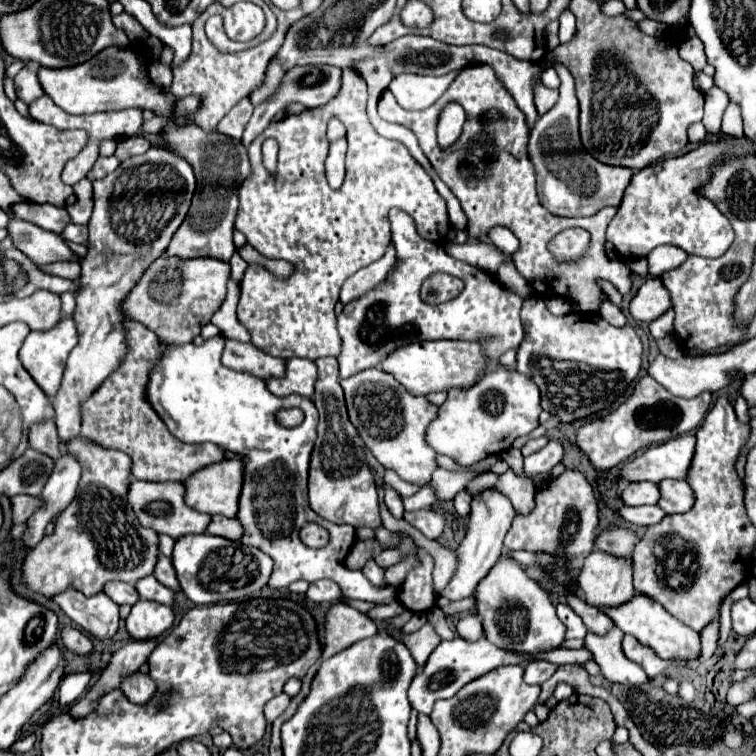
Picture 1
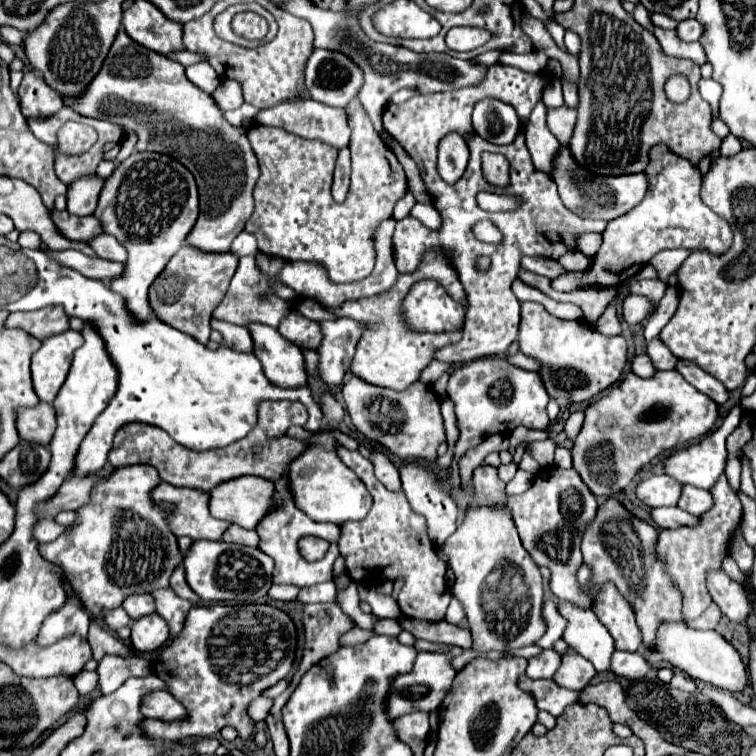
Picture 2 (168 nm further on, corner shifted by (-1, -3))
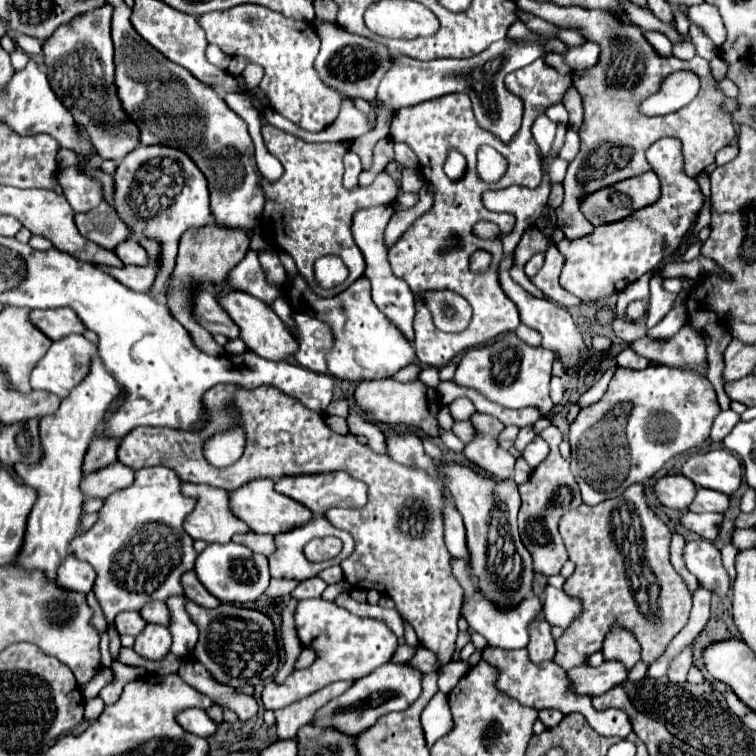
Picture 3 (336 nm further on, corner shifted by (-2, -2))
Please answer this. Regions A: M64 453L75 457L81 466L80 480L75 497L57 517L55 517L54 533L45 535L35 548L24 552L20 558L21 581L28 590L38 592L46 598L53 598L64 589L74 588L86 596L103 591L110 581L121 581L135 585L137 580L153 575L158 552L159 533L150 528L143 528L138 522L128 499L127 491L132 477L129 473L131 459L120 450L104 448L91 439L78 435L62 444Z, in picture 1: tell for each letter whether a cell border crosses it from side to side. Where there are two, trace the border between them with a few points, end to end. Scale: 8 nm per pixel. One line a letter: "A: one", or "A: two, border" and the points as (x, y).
A: one

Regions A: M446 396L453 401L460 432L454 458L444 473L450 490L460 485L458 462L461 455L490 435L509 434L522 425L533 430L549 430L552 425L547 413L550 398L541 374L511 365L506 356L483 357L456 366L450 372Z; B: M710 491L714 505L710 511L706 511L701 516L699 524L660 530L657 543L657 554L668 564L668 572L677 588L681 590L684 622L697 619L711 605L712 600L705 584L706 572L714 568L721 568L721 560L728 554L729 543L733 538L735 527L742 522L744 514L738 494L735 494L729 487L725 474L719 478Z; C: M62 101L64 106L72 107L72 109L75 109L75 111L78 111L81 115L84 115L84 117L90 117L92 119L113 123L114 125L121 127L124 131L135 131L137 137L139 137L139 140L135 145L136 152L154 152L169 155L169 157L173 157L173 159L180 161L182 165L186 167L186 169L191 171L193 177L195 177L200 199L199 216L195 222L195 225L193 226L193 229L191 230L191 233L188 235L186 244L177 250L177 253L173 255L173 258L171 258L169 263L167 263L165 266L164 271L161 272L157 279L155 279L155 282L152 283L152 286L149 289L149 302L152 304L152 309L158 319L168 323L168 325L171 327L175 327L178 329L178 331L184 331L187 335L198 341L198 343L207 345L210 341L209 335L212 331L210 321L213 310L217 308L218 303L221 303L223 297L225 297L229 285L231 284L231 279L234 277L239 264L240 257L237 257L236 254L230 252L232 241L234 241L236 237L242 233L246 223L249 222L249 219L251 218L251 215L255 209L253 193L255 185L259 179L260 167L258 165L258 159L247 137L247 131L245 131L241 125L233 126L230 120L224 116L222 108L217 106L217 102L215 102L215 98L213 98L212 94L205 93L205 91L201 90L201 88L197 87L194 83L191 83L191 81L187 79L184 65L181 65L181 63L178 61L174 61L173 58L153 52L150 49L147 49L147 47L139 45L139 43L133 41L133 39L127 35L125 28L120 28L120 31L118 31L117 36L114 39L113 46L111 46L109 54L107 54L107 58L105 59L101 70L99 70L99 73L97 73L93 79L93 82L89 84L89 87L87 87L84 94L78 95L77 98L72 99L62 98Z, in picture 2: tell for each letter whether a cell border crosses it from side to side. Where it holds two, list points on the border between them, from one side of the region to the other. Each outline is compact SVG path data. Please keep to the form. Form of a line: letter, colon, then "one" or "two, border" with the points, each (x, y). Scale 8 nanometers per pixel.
A: one
B: one
C: two, border (186, 244), (209, 252), (229, 252)

